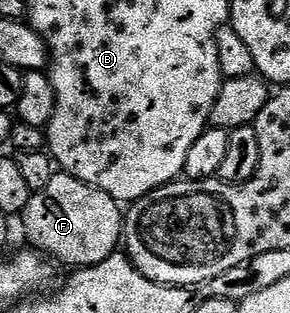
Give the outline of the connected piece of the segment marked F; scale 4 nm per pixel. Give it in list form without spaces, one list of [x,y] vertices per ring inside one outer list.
[[[55,172],[52,180],[42,190],[33,191],[20,215],[22,230],[31,247],[47,259],[55,258],[69,268],[95,266],[100,260],[108,260],[119,249],[124,238],[124,210],[120,203],[112,196],[84,184],[84,180],[76,180],[76,176]]]

